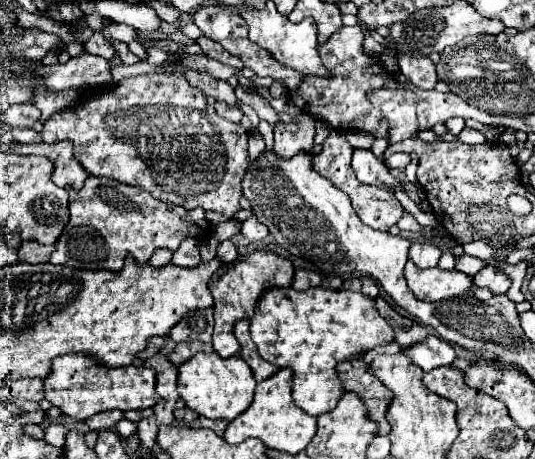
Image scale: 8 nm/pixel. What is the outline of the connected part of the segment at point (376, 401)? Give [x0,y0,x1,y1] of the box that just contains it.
[337,359,393,435]

